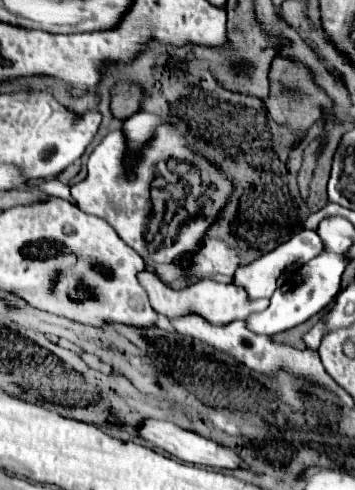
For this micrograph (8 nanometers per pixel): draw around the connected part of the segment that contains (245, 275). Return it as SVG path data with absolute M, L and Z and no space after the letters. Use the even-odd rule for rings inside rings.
M301 230L291 240L279 244L273 252L261 256L259 260L255 260L247 266L239 266L235 272L235 284L243 286L251 298L269 298L273 294L273 290L277 286L281 286L285 282L285 278L289 278L293 268L299 268L301 264L309 262L313 256L319 256L321 250L323 250L323 240L319 240L317 230Z

